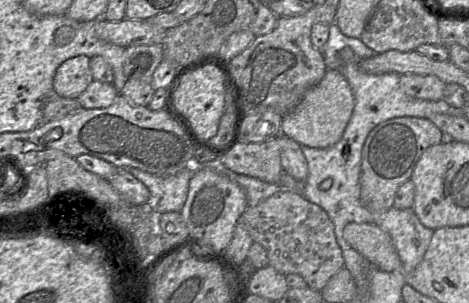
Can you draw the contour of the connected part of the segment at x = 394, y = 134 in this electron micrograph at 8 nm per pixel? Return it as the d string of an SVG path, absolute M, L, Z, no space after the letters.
M398 117L376 126L367 136L360 174L360 201L374 214L384 214L393 207L395 194L401 184L410 180L414 167L430 146L441 143L442 131L429 119Z

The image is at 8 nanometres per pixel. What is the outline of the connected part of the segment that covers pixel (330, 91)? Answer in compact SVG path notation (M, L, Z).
M328 69L319 83L310 88L301 101L283 115L281 133L301 146L328 148L342 137L355 105L352 88L337 70Z

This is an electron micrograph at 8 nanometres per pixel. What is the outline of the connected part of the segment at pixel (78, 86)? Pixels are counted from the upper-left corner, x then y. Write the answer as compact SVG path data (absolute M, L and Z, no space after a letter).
M79 55L64 61L57 68L53 89L61 97L77 98L93 80L90 58Z

